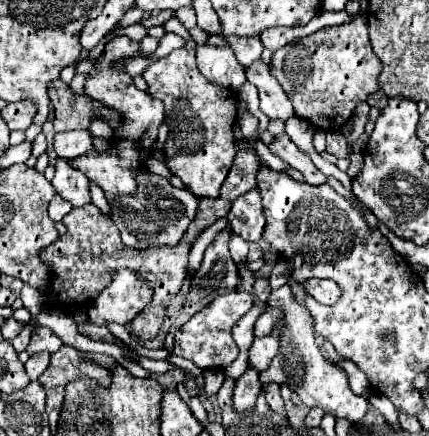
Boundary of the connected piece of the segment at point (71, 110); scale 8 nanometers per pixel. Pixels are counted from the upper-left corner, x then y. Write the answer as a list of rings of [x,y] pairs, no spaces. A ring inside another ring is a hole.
[[[53,80],[49,84],[49,98],[55,108],[55,132],[67,132],[67,130],[87,130],[91,124],[93,114],[101,114],[105,122],[119,122],[117,112],[107,110],[103,104],[85,104],[83,96],[77,96],[71,92],[67,84],[61,80]]]

